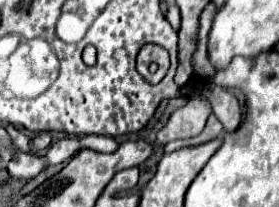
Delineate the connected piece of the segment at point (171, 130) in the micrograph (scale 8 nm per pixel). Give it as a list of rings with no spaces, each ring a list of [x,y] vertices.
[[[198,95],[190,97],[188,105],[184,105],[182,109],[176,109],[170,115],[168,123],[158,132],[156,143],[166,145],[166,143],[174,141],[174,139],[196,137],[204,129],[206,119],[208,119],[210,113],[212,113],[212,109],[210,109],[206,99],[202,99]]]

